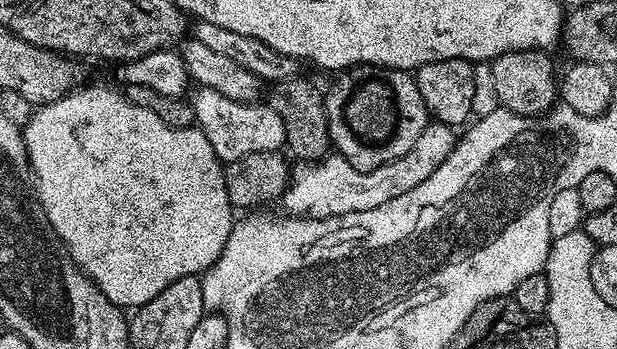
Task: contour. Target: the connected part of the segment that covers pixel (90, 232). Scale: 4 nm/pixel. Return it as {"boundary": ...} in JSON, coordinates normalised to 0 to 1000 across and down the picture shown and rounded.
{"boundary":[[[159,244],[149,246],[147,255],[128,249],[117,266],[105,266],[84,295],[57,309],[53,321],[55,338],[39,358],[39,390],[42,438],[49,450],[49,493],[52,530],[58,544],[58,570],[68,585],[88,668],[100,688],[100,699],[113,722],[113,736],[159,814],[162,834],[169,834],[169,845],[182,857],[182,868],[188,868],[204,891],[222,888],[225,874],[237,874],[246,857],[253,857],[253,845],[259,845],[266,822],[279,822],[285,799],[326,788],[345,765],[370,696],[370,673],[379,656],[382,610],[370,570],[361,464],[353,458],[350,433],[344,433],[344,410],[337,410],[326,370],[272,364],[266,341],[246,330],[246,318],[233,318],[233,307],[220,307],[220,295],[207,287],[193,258],[190,266],[185,255],[164,255]]]}

